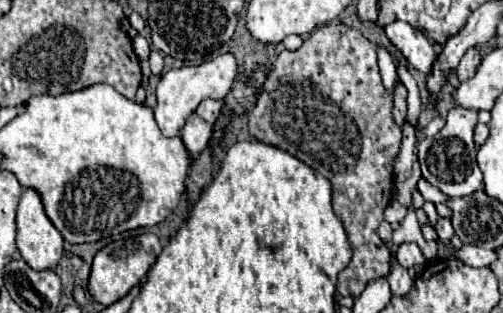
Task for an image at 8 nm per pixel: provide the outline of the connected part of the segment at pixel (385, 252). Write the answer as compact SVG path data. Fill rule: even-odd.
M339 23L315 29L297 51L283 51L277 57L271 73L265 79L261 97L257 99L257 105L249 117L249 131L255 139L283 147L297 159L303 159L309 167L315 167L333 183L333 209L343 221L353 249L351 263L339 273L337 293L341 297L347 297L349 293L359 297L371 281L389 275L389 249L377 235L377 227L381 225L383 211L391 201L391 161L401 143L401 129L395 125L391 109L393 93L389 93L381 83L377 45L373 45L353 27Z

